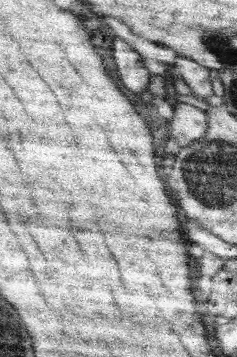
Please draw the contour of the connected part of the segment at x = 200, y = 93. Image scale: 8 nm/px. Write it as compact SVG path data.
M179 55L174 57L172 65L174 68L177 68L179 78L189 87L191 94L197 100L205 100L213 94L209 69L205 69L196 62L193 62L193 60Z

